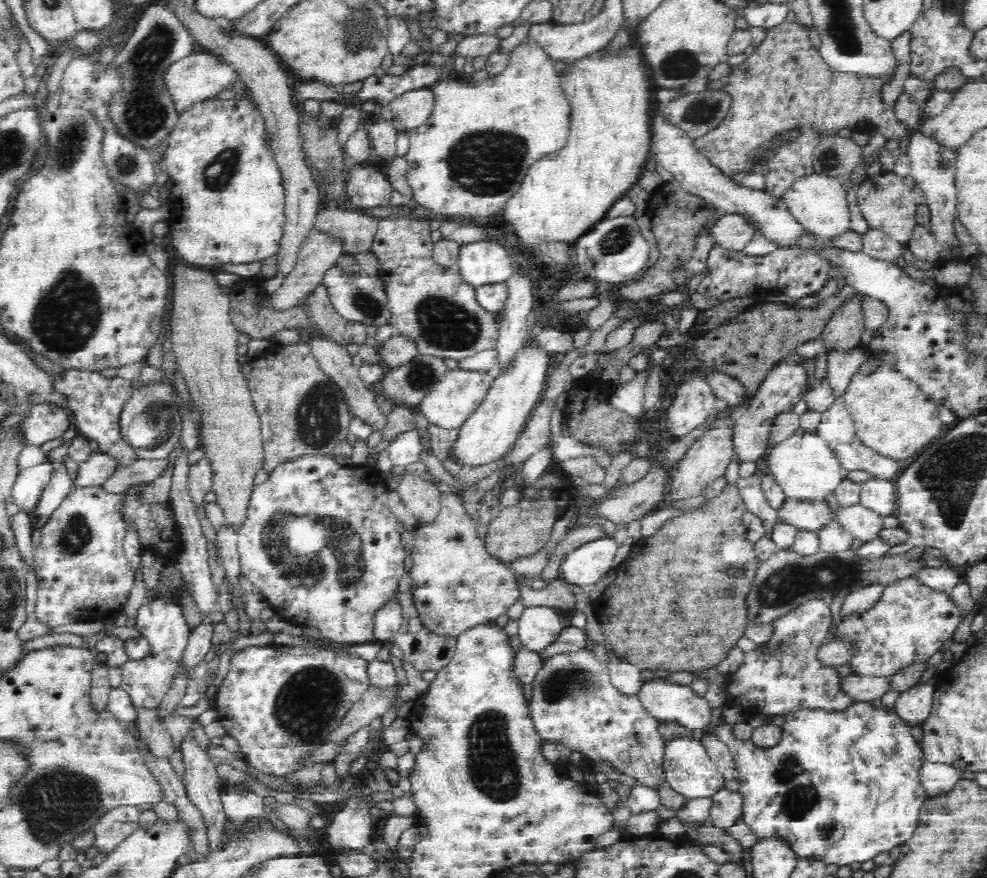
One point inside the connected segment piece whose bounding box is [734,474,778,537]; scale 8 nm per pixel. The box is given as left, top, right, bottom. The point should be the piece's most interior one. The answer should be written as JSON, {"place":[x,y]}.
{"place":[750,488]}

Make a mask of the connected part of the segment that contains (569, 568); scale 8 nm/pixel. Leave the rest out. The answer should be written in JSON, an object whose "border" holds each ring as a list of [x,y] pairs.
{"border":[[[600,537],[569,552],[560,566],[560,577],[580,587],[598,582],[612,567],[618,544],[612,537]]]}

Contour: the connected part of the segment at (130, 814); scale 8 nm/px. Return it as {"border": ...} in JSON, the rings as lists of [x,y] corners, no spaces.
{"border":[[[117,806],[103,812],[93,826],[99,853],[110,854],[138,826],[140,811],[133,806]]]}

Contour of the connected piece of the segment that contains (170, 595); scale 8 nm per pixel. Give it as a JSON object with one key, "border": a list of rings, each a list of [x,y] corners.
{"border":[[[168,590],[168,592],[162,592],[149,599],[138,609],[134,626],[141,636],[148,639],[151,651],[144,660],[128,659],[125,664],[120,666],[121,687],[132,698],[136,709],[158,708],[166,696],[166,691],[169,689],[191,634],[176,592]]]}

